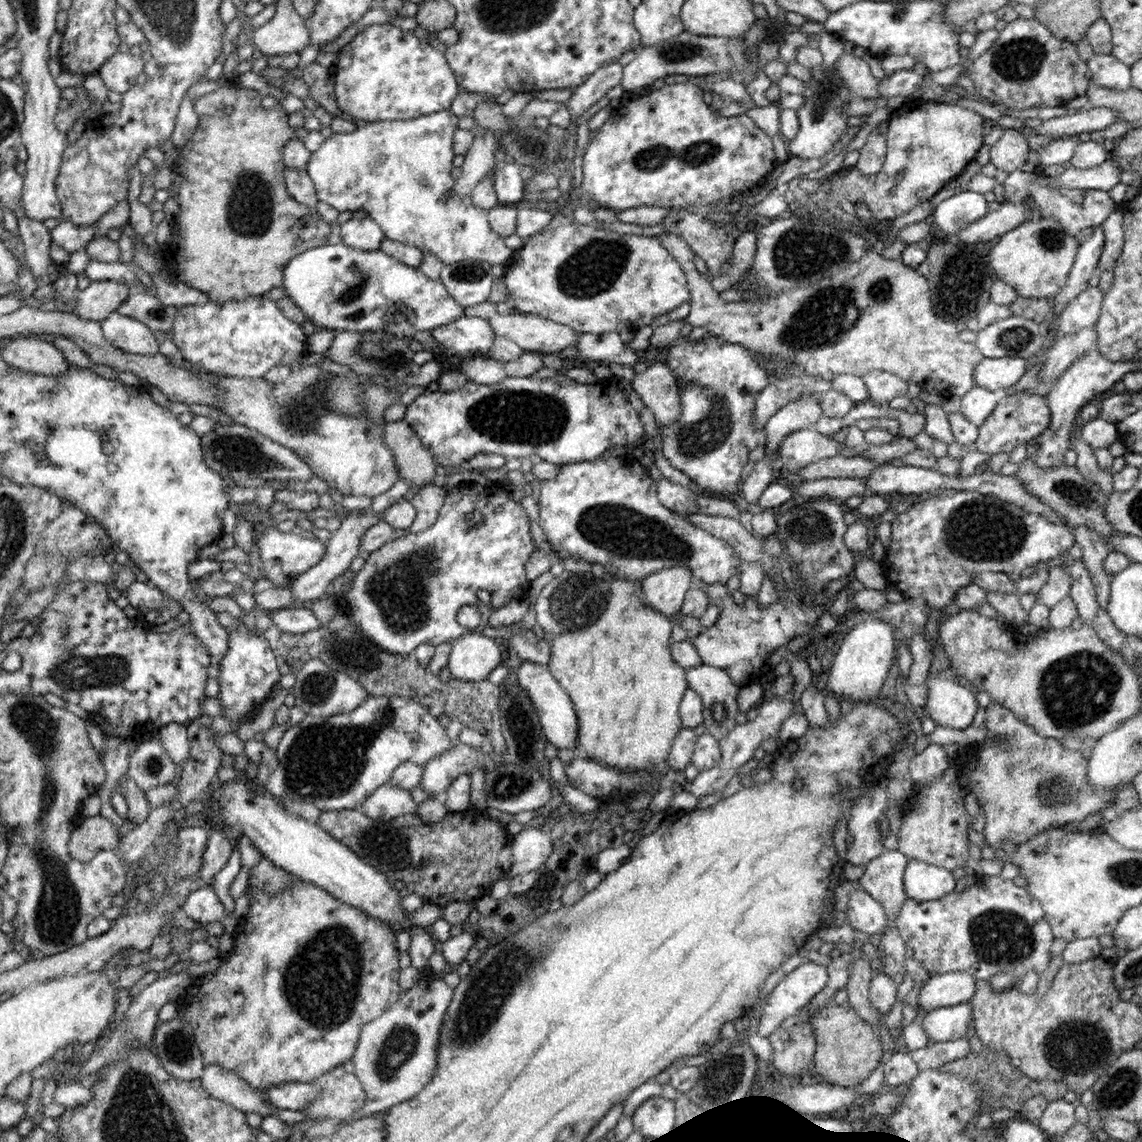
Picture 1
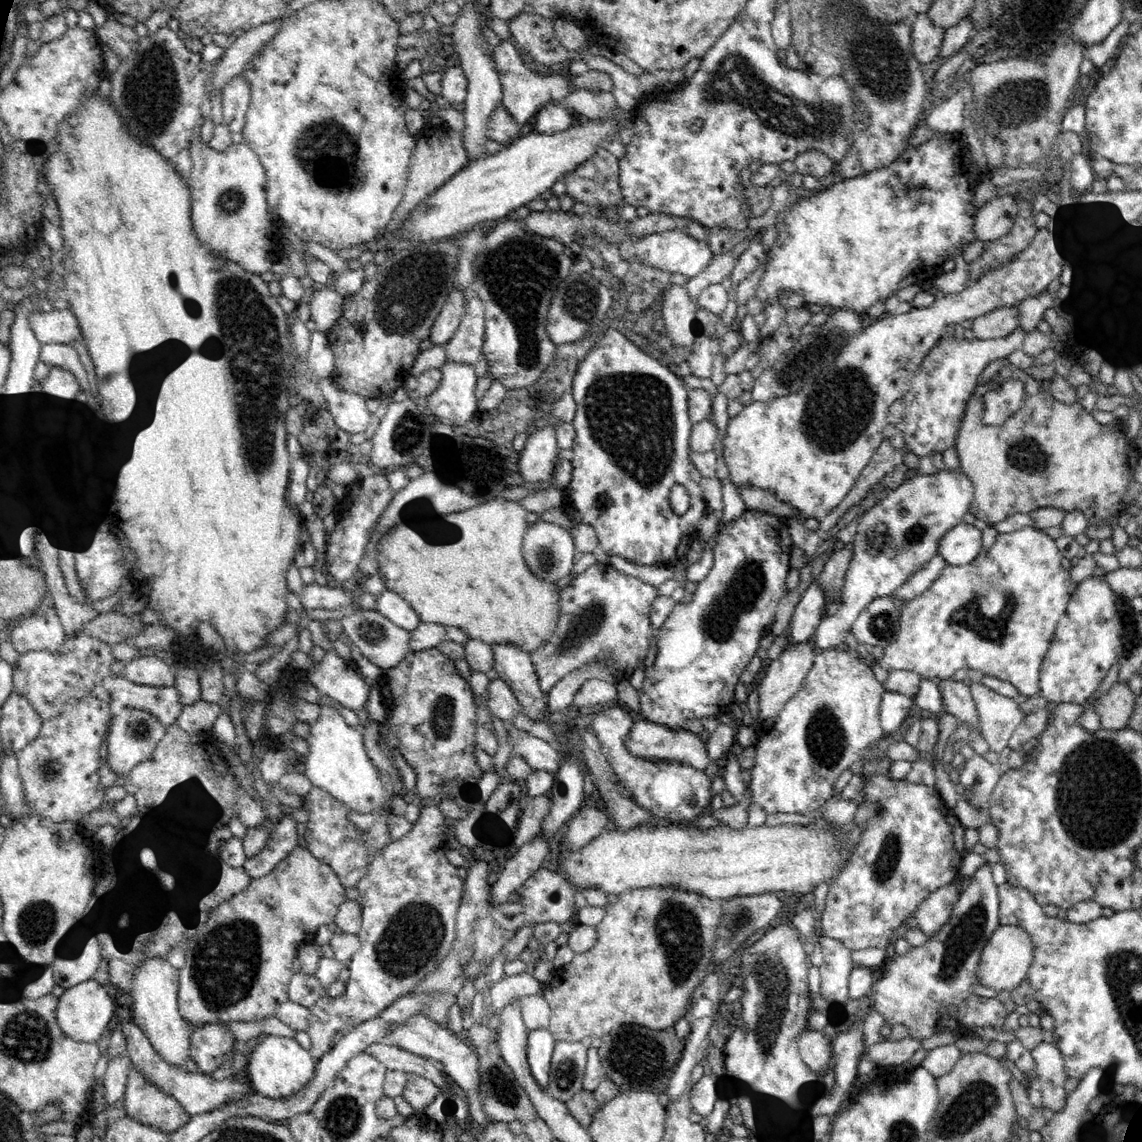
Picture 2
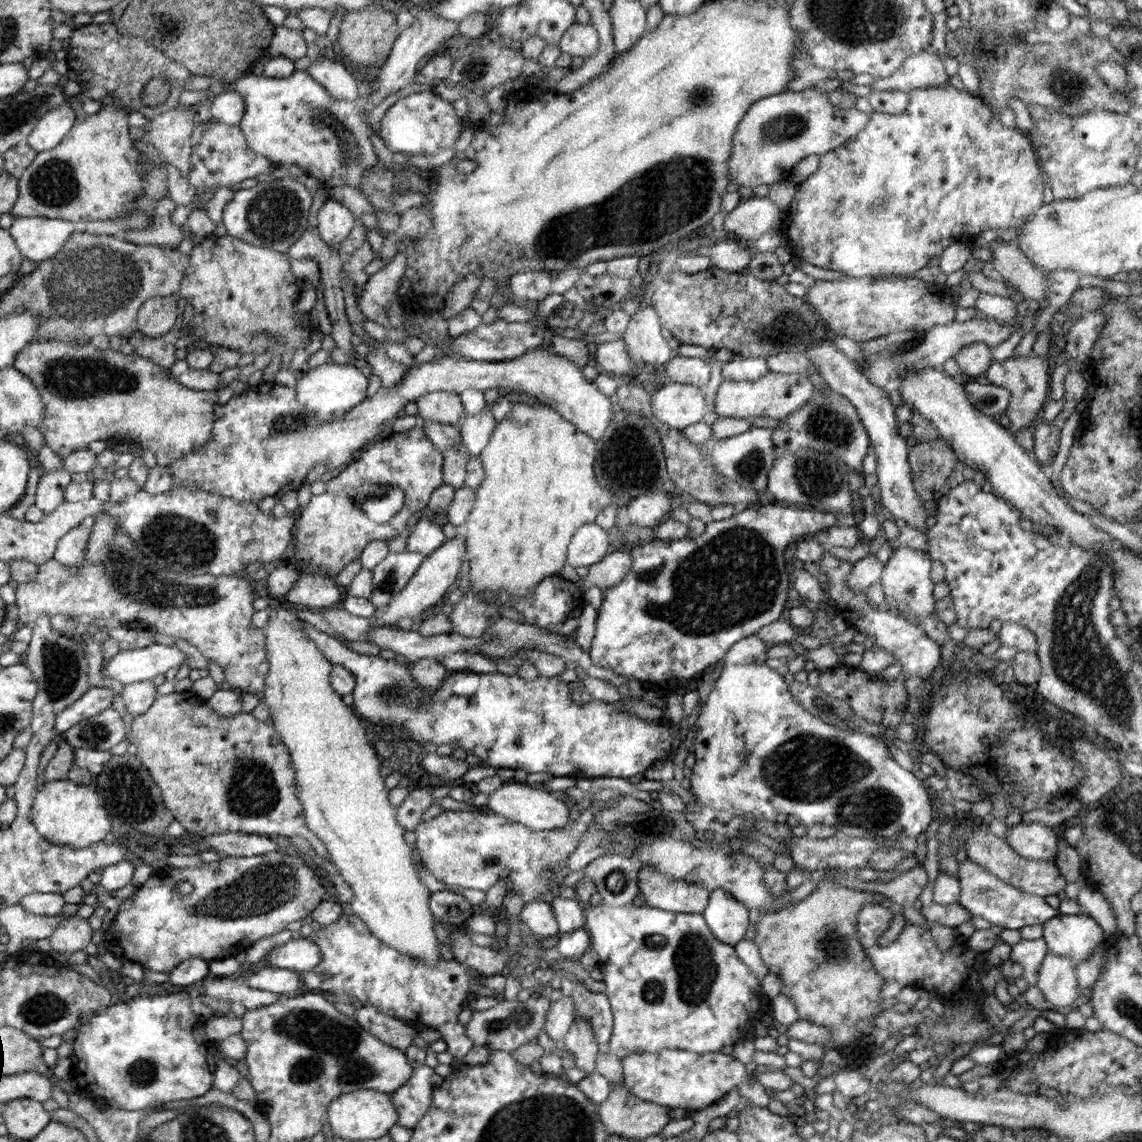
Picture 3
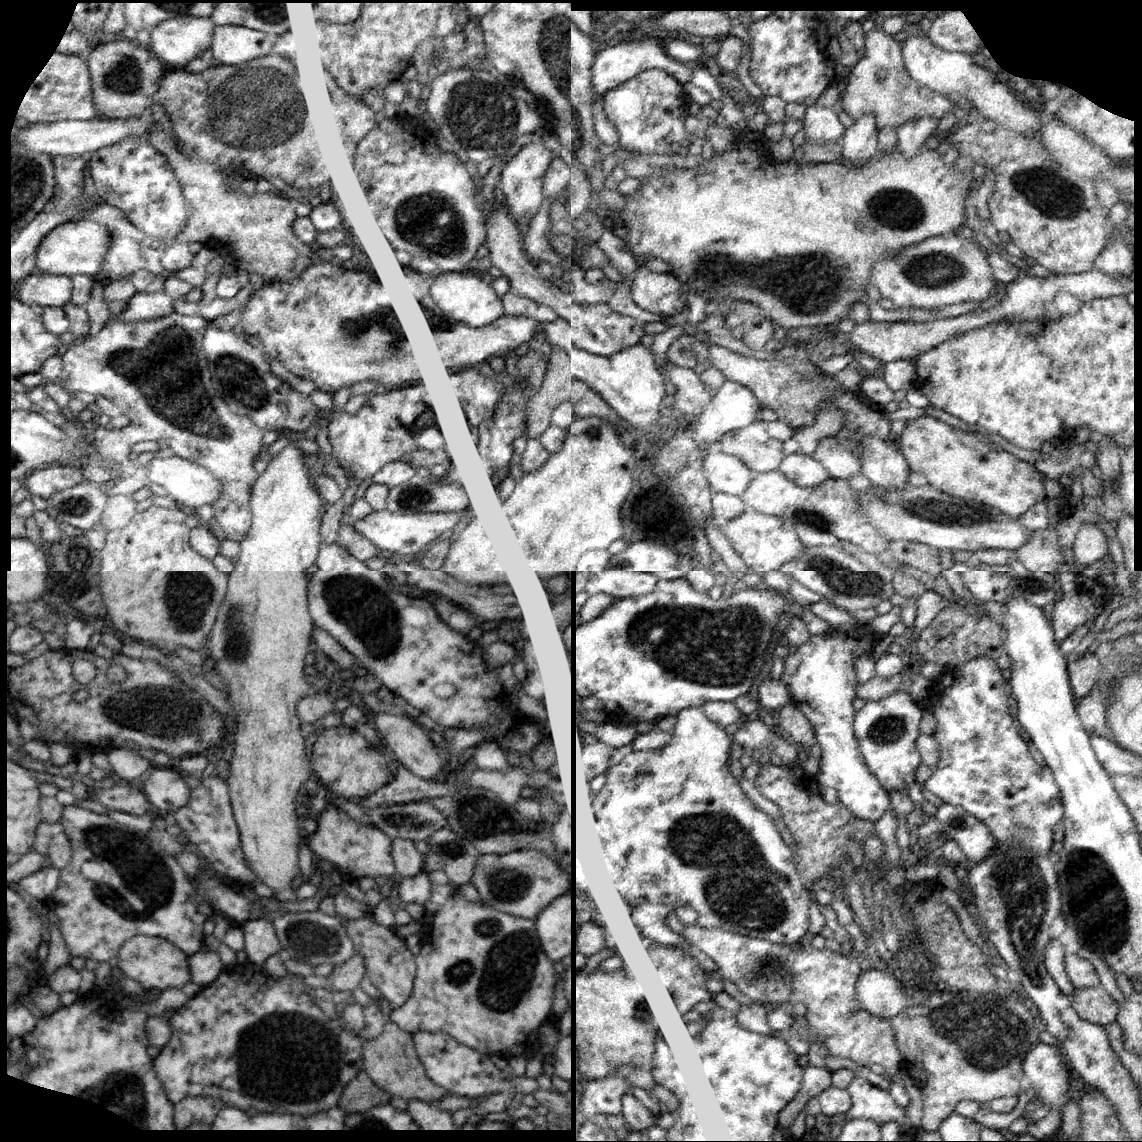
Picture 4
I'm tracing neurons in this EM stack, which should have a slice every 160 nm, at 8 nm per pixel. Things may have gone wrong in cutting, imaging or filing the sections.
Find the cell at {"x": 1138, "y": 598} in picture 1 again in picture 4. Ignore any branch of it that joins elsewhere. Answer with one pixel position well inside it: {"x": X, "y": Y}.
{"x": 79, "y": 247}

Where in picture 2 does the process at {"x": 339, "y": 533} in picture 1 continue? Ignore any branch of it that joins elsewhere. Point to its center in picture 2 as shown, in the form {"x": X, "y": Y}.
{"x": 679, "y": 313}

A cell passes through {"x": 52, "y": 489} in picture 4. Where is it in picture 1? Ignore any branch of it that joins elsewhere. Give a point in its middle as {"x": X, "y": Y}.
{"x": 998, "y": 374}

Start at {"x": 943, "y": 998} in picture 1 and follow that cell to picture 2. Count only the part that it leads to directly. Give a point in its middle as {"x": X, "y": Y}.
{"x": 19, "y": 724}

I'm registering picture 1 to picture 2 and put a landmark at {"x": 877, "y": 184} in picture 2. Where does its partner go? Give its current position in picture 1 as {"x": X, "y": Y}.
{"x": 85, "y": 486}

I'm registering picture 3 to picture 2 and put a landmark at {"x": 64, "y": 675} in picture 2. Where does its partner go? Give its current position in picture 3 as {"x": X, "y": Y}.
{"x": 303, "y": 128}

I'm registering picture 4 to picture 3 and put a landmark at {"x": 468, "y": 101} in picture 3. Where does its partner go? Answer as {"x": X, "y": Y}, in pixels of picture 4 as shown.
{"x": 696, "y": 108}

